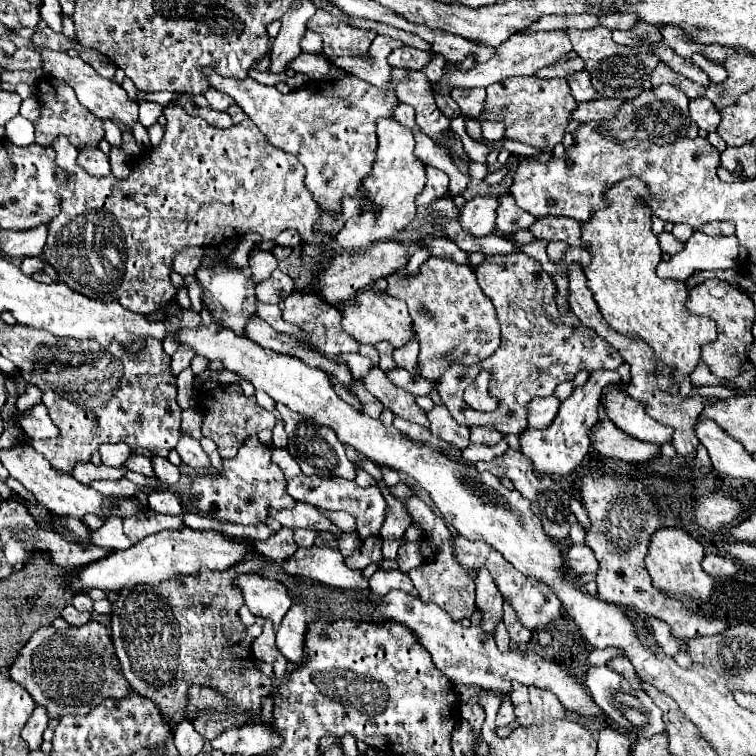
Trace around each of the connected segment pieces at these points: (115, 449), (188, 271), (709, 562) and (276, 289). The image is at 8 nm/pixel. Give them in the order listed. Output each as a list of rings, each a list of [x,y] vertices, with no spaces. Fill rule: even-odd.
[[[125,443],[103,444],[99,452],[102,463],[110,467],[121,467],[133,455],[133,449]]]
[[[185,247],[183,251],[179,251],[177,257],[173,257],[173,271],[177,271],[183,277],[195,275],[195,271],[203,263],[205,255],[207,255],[207,251],[203,247]]]
[[[705,555],[705,559],[701,561],[701,567],[705,569],[705,573],[709,573],[711,577],[731,577],[737,567],[733,565],[733,561],[719,557],[719,555]]]
[[[275,269],[267,281],[261,281],[257,285],[257,299],[267,305],[277,305],[279,301],[287,299],[293,293],[293,287],[295,287],[293,279]]]

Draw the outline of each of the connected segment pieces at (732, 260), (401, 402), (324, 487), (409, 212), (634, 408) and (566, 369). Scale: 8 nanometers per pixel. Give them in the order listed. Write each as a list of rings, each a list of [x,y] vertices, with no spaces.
[[[695,231],[691,239],[685,243],[685,249],[673,255],[669,261],[661,261],[657,265],[659,279],[671,279],[685,283],[693,271],[703,269],[731,269],[737,265],[737,237],[721,237],[713,239]]]
[[[375,367],[369,375],[363,377],[363,381],[365,381],[367,391],[371,395],[375,395],[387,409],[391,409],[395,417],[401,417],[401,419],[407,419],[407,421],[413,421],[413,423],[419,423],[425,427],[429,425],[427,415],[423,409],[417,407],[415,397],[409,395],[405,389],[397,387],[395,383],[391,383],[385,377],[385,371]]]
[[[273,449],[273,463],[277,463],[283,473],[285,473],[285,479],[289,483],[287,487],[287,493],[297,499],[297,501],[303,501],[303,503],[311,503],[315,507],[323,507],[323,509],[331,509],[331,511],[347,511],[355,517],[355,533],[359,535],[359,539],[367,539],[369,535],[375,535],[379,537],[379,529],[385,521],[385,509],[387,509],[387,503],[385,503],[385,497],[381,493],[379,487],[359,487],[355,481],[349,481],[349,479],[341,479],[341,477],[331,477],[331,479],[323,479],[323,477],[317,477],[317,475],[311,475],[307,477],[297,461],[289,455],[287,449]]]
[[[381,117],[377,119],[377,157],[373,163],[371,173],[363,179],[365,191],[369,191],[369,199],[381,207],[381,215],[369,215],[369,211],[363,211],[359,217],[349,219],[343,227],[343,231],[337,235],[337,243],[345,251],[361,251],[367,245],[375,241],[383,241],[391,237],[393,233],[405,229],[413,217],[415,217],[415,197],[425,187],[425,165],[415,157],[415,137],[413,131],[397,123],[393,117]]]
[[[609,385],[605,387],[601,395],[601,407],[607,413],[607,417],[627,435],[647,441],[647,443],[657,443],[663,445],[671,441],[673,429],[667,425],[657,423],[653,417],[645,413],[645,405],[629,393],[619,387],[619,385]]]
[[[509,253],[509,255],[491,255],[485,257],[485,261],[481,265],[475,267],[475,275],[479,279],[479,287],[483,289],[483,293],[491,299],[491,303],[495,305],[497,311],[497,319],[501,325],[501,345],[499,349],[485,359],[485,363],[481,363],[481,369],[489,369],[493,373],[493,389],[499,397],[499,407],[493,413],[481,413],[475,409],[469,409],[463,401],[463,391],[469,383],[473,383],[473,379],[477,377],[477,365],[467,365],[461,369],[461,365],[453,363],[437,381],[437,393],[441,395],[441,401],[445,403],[445,407],[451,411],[453,419],[459,425],[493,425],[497,427],[497,431],[501,431],[503,435],[507,433],[515,433],[519,435],[521,431],[527,429],[527,405],[531,399],[535,397],[551,397],[553,389],[563,383],[563,381],[573,381],[573,377],[579,371],[587,371],[593,373],[597,369],[617,369],[621,363],[625,363],[621,359],[621,355],[609,345],[605,343],[593,329],[589,329],[587,325],[583,325],[573,313],[569,315],[561,315],[555,303],[555,283],[551,281],[551,277],[541,269],[541,265],[533,259],[529,259],[523,253]]]

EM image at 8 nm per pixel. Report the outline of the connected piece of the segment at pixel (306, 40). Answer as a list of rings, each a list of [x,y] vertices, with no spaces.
[[[307,31],[307,33],[303,35],[301,47],[303,47],[303,51],[307,51],[307,53],[311,53],[311,55],[317,55],[317,53],[323,51],[323,47],[321,47],[321,37],[319,37],[317,33],[313,33],[313,31]]]

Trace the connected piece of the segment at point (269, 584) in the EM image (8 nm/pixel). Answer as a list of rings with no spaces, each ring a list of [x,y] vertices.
[[[249,573],[237,575],[233,579],[233,585],[241,591],[243,601],[253,615],[271,619],[275,625],[281,623],[291,607],[291,595],[281,581]]]

